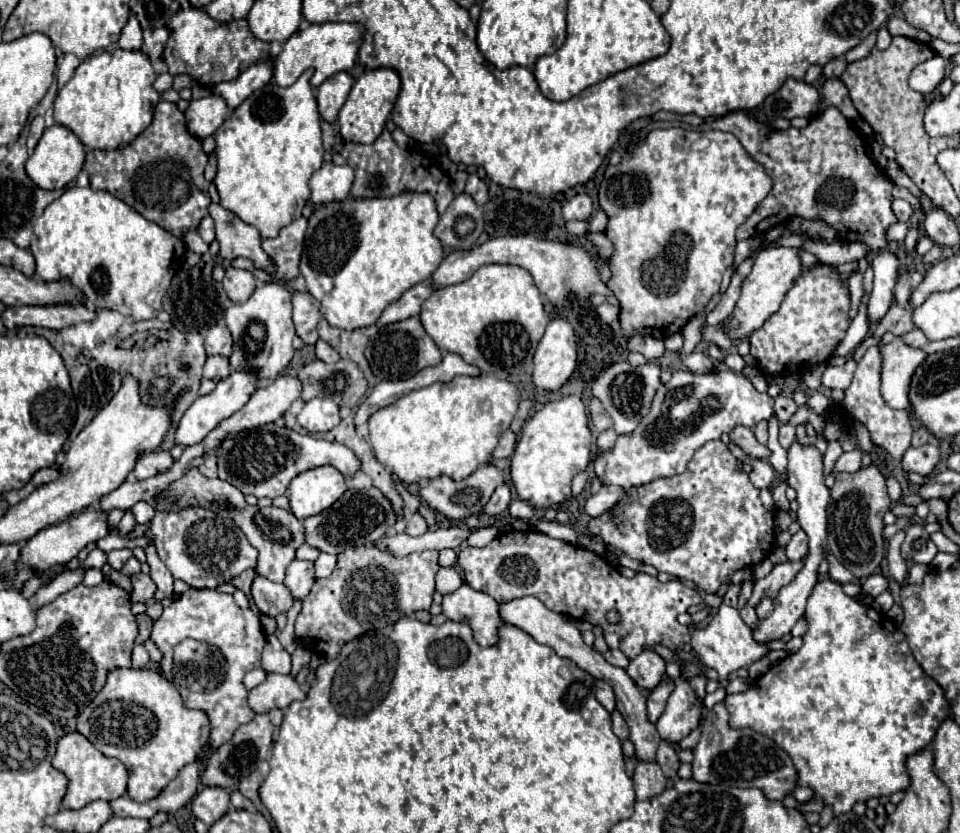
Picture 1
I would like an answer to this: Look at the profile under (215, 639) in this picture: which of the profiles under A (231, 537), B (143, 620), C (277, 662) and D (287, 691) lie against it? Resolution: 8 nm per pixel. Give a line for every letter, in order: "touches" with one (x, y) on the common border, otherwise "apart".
A: touches (203, 588)
B: touches (151, 630)
C: touches (262, 651)
D: touches (249, 704)

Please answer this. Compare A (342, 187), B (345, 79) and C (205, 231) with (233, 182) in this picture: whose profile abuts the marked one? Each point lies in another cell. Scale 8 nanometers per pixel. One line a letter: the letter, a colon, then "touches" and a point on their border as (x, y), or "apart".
A: touches (309, 180)
B: touches (316, 105)
C: apart

